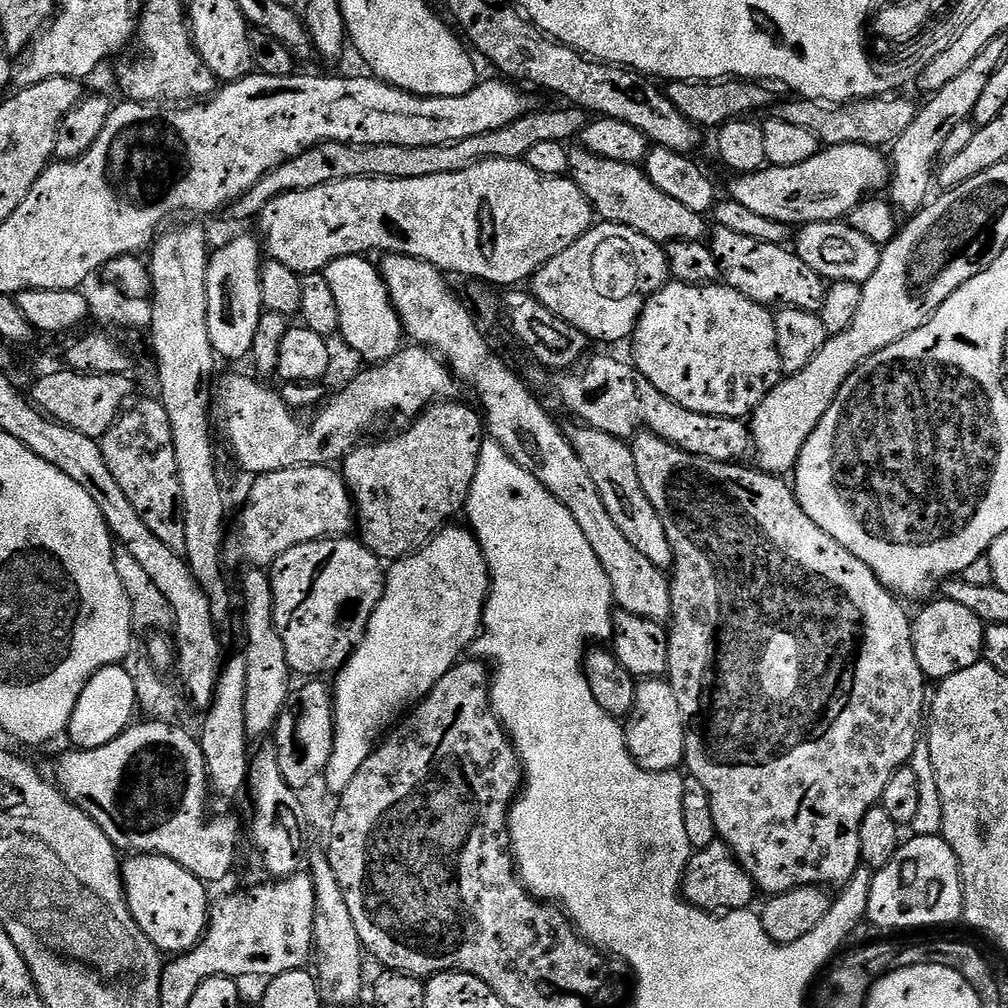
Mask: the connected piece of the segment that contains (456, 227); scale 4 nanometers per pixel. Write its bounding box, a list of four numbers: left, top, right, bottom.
[258,160,594,286]

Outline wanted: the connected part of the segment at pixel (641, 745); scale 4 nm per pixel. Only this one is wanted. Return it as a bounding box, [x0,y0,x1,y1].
[626,679,688,772]

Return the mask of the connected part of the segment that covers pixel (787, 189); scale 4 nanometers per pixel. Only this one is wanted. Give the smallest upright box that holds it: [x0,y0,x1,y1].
[727,143,890,226]

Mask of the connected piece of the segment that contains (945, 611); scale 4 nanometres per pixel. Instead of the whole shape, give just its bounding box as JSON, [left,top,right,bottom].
[912,598,986,682]

